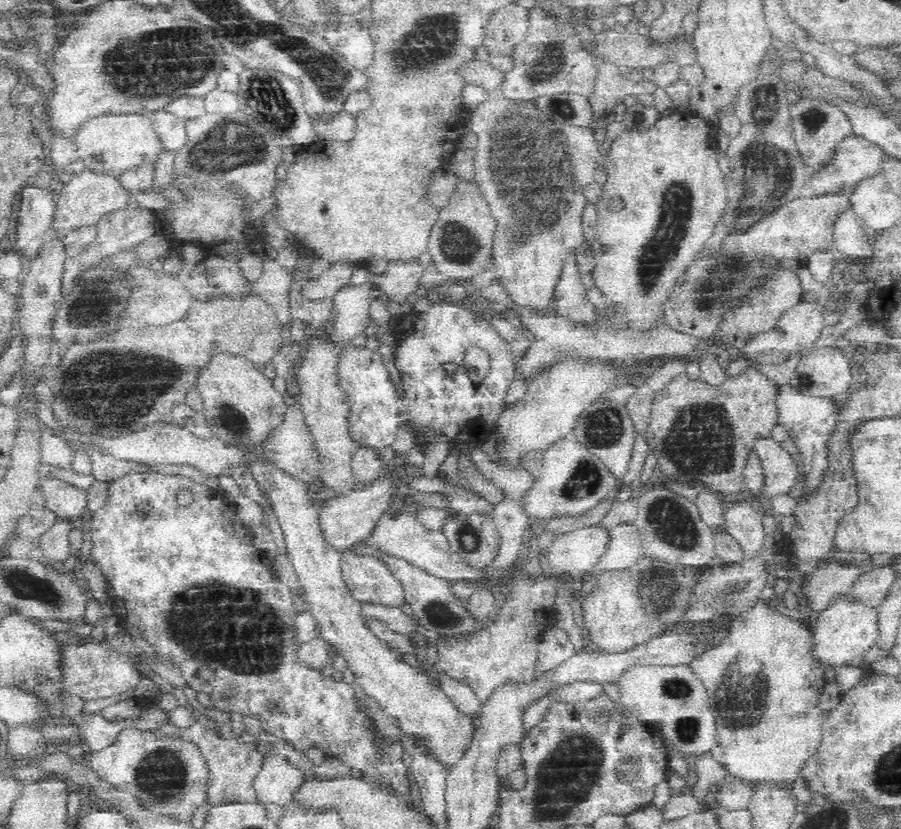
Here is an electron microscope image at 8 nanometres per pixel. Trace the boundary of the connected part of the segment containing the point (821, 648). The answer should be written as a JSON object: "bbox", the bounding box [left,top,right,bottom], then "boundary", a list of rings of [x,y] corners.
{"bbox":[809,594,879,668],"boundary":[[[837,594],[825,610],[813,615],[809,650],[811,659],[830,668],[856,663],[862,654],[875,645],[879,635],[878,611],[855,602],[849,594]]]}

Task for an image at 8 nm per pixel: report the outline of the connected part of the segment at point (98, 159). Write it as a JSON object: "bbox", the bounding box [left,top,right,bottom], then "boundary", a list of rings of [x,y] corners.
{"bbox":[72,114,163,176],"boundary":[[[102,114],[102,116],[84,121],[77,127],[76,136],[72,138],[74,144],[76,144],[76,155],[83,161],[86,169],[94,172],[112,173],[118,176],[139,164],[148,161],[156,162],[158,152],[163,152],[158,136],[152,130],[152,122],[142,114]]]}

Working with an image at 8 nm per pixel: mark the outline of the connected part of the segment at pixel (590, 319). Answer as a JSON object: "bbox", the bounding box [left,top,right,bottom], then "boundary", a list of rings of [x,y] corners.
{"bbox":[551,254,601,325],"boundary":[[[569,254],[558,286],[556,286],[556,298],[554,298],[551,309],[553,314],[564,315],[574,322],[595,325],[601,319],[597,318],[594,305],[586,298],[587,289],[582,284],[582,277],[574,254]]]}

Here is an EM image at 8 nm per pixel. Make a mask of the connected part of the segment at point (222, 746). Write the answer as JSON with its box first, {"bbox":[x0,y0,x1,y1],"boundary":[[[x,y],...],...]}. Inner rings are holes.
{"bbox":[156,719,265,807],"boundary":[[[203,719],[197,720],[188,728],[164,724],[163,727],[157,728],[156,732],[162,734],[162,736],[182,736],[184,740],[190,740],[202,749],[202,755],[206,757],[210,769],[210,776],[208,776],[210,786],[208,786],[206,803],[211,807],[236,802],[257,802],[258,795],[256,795],[256,789],[254,789],[254,780],[264,766],[265,756],[256,748],[254,741],[245,736],[224,736],[224,732],[217,731],[216,726]]]}

